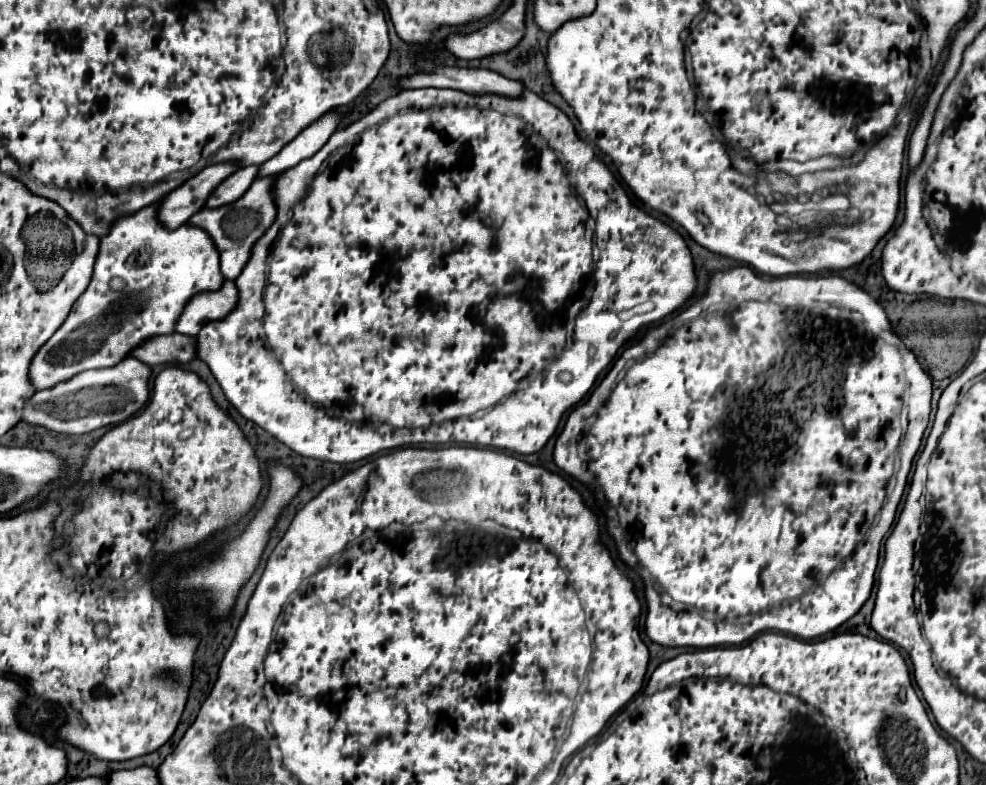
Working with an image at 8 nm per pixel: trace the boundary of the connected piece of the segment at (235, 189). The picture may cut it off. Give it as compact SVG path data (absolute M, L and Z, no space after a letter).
M240 168L240 170L236 170L232 176L222 180L218 184L218 188L214 188L214 192L208 196L204 208L218 208L218 206L234 202L236 198L240 198L250 188L256 174L258 174L258 168L244 168L244 170Z

